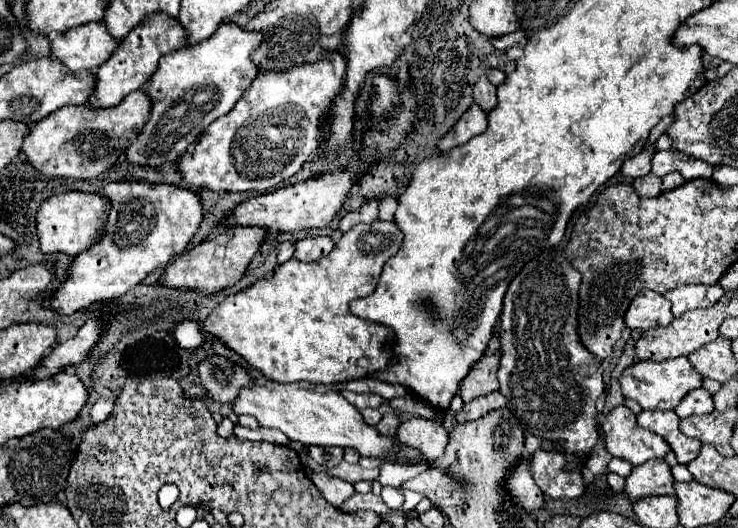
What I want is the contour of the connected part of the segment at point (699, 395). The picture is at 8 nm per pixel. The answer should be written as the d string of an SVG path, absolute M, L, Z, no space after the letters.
M699 388L699 390L693 390L691 394L687 394L683 398L683 402L675 408L679 418L689 418L695 414L711 414L713 410L715 410L713 396L705 388Z

